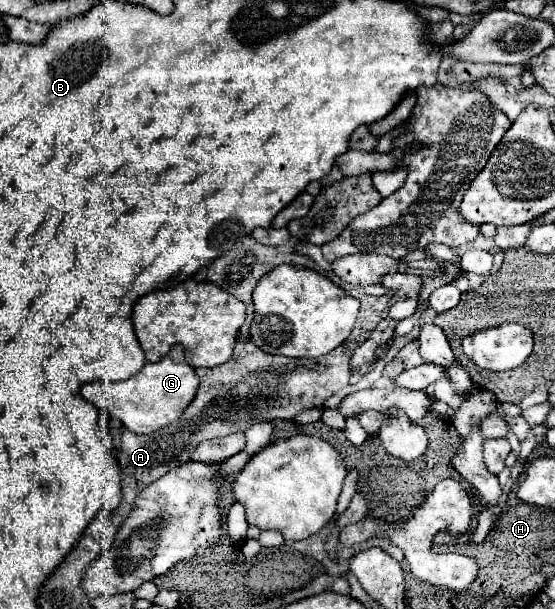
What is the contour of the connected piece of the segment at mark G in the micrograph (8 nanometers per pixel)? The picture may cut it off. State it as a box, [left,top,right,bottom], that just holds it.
[82,345,198,435]

